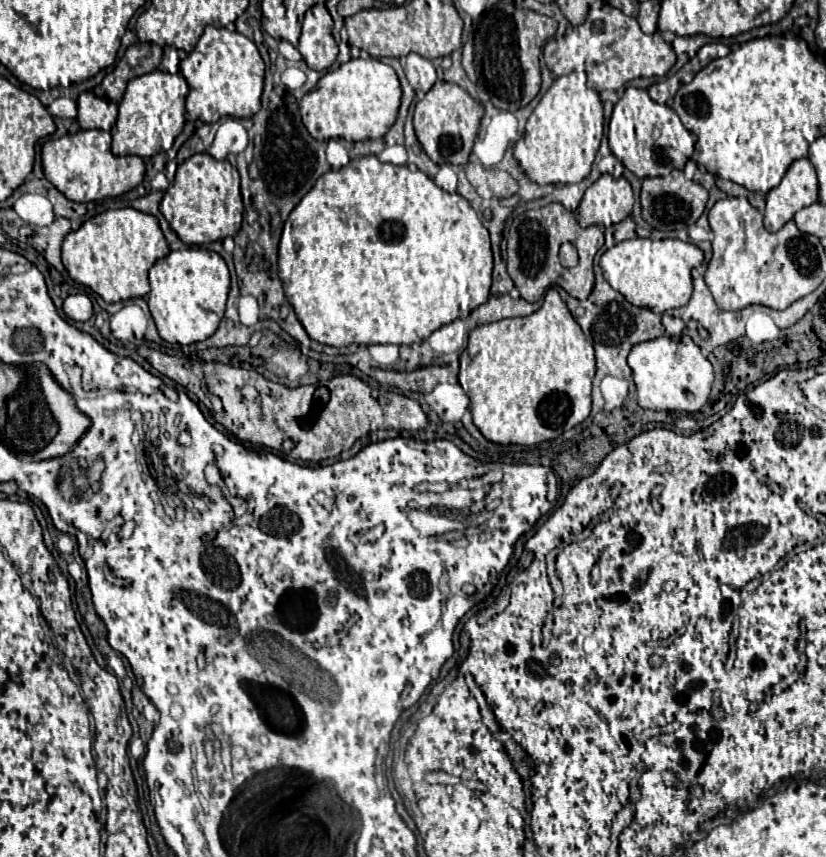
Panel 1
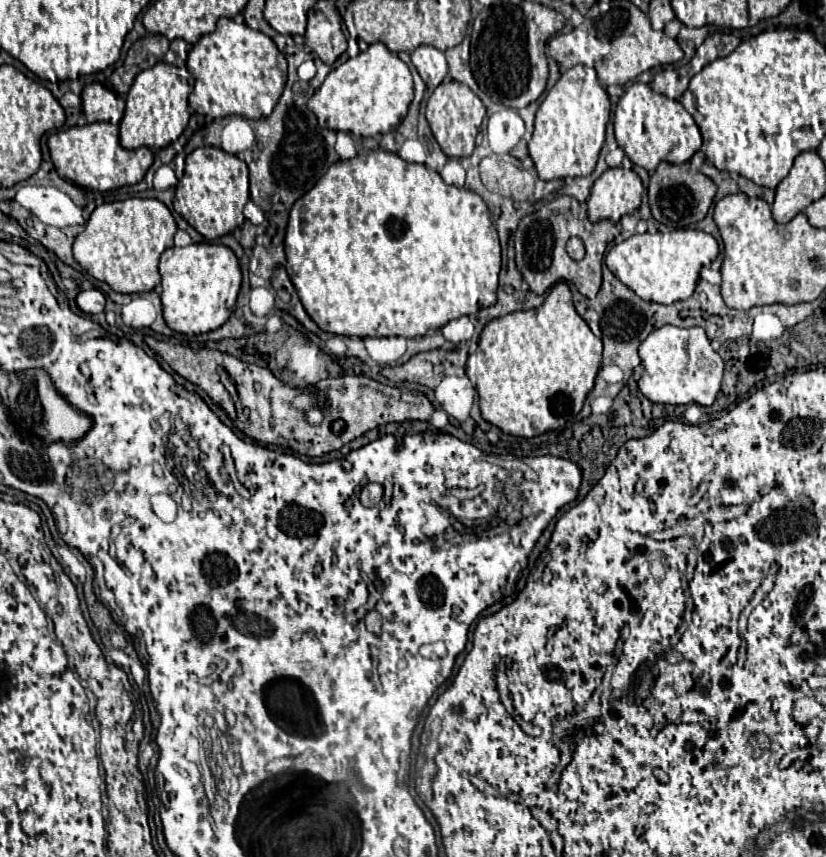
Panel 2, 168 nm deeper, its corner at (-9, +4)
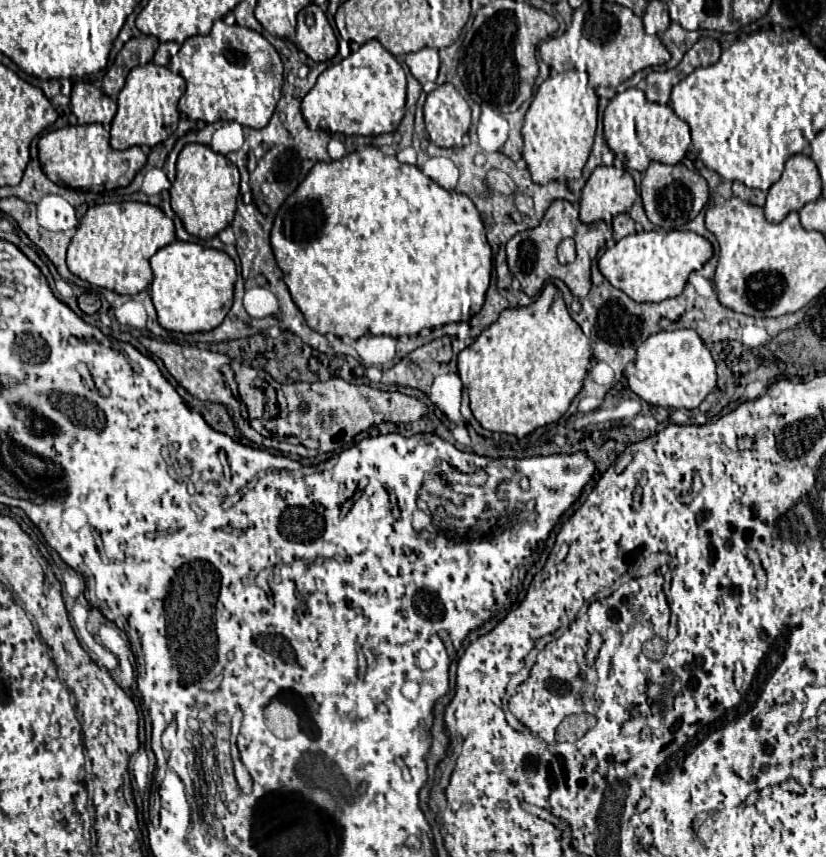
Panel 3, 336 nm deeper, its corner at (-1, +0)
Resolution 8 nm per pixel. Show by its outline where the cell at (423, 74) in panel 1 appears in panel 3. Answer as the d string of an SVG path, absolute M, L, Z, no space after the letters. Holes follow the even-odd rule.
M421 48L417 52L409 52L405 56L405 64L409 66L411 74L419 80L419 84L425 84L427 80L435 82L439 72L439 56L435 48Z

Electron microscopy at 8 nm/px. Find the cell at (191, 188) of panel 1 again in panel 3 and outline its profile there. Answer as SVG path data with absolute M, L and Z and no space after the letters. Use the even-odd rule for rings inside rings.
M191 144L191 146L185 146L177 158L177 178L169 192L171 192L171 208L181 218L185 230L201 240L207 240L217 236L223 228L227 228L233 222L233 216L237 210L237 196L239 196L239 170L225 156L209 150L209 146Z

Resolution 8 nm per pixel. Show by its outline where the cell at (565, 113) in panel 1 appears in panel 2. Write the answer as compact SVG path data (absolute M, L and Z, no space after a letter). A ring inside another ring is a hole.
M573 66L561 74L547 92L535 116L535 130L529 142L529 156L535 162L541 180L589 176L595 170L599 150L605 142L605 126L611 104L605 88L599 84L593 68Z

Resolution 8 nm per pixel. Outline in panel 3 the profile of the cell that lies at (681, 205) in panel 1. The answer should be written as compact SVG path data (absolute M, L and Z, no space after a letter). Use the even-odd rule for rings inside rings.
M651 162L649 168L643 172L641 198L643 198L647 218L655 226L663 230L679 230L689 220L693 220L703 210L703 206L709 202L709 186L703 176L699 176L697 172L691 172L683 164L667 166L667 164Z

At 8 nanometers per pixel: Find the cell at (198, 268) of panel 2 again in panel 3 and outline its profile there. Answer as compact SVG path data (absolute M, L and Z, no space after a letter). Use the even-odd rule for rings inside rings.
M175 240L151 258L153 284L151 298L159 324L165 330L193 334L217 328L233 304L233 286L237 278L235 262L221 250L205 248L195 242Z

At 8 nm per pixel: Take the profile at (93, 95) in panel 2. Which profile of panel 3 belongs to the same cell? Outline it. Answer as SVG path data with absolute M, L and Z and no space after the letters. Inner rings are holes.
M79 82L73 86L71 112L77 116L79 124L99 122L105 128L109 128L109 124L117 112L117 102L111 96L103 94L93 84Z

